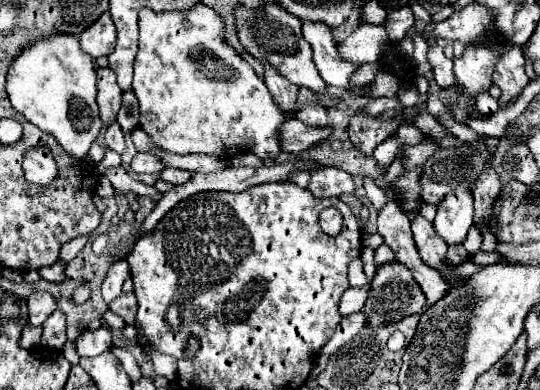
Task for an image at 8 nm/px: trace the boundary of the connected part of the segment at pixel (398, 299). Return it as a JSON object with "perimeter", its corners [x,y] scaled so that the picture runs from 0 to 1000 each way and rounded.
{"perimeter":[[[728,667],[728,672],[717,672],[698,685],[694,713],[683,723],[680,774],[669,790],[669,800],[676,800],[676,810],[680,810],[680,836],[702,841],[709,831],[739,826],[750,810],[780,805],[783,795],[787,795],[787,759],[750,677],[739,677],[735,667]]]}

